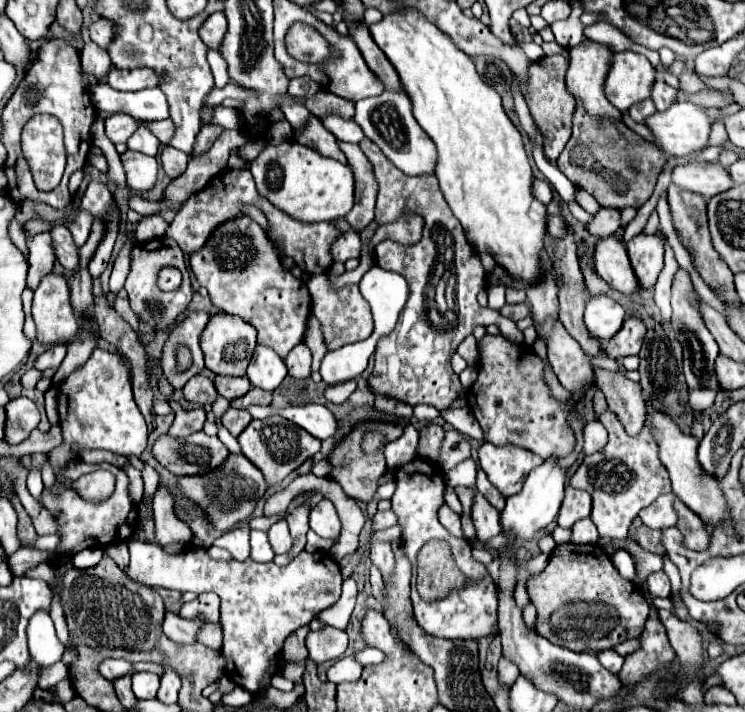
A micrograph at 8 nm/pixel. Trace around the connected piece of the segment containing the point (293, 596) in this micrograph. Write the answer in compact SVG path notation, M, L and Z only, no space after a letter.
M133 541L131 543L131 567L127 575L139 583L151 587L165 587L165 589L179 589L179 591L195 591L207 593L213 591L221 599L221 629L223 629L223 647L221 653L225 657L225 675L239 687L255 693L261 683L265 681L269 663L277 657L283 649L283 641L295 629L307 625L319 611L331 607L341 597L341 573L339 565L331 559L325 551L315 553L299 553L289 565L277 567L271 563L257 563L253 559L247 561L215 561L207 555L205 549L191 549L183 555L167 555L161 547L151 543Z

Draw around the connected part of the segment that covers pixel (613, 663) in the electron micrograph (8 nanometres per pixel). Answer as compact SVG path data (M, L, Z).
M613 649L611 651L601 651L599 655L597 655L597 659L601 661L601 665L605 667L605 669L609 669L611 673L619 673L621 671L621 667L623 667L623 657L619 655L619 653L615 653Z

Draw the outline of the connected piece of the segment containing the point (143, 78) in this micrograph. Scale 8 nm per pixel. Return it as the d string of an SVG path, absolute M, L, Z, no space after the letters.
M111 69L109 73L109 85L117 91L141 91L147 87L157 87L155 83L159 83L159 77L149 69Z

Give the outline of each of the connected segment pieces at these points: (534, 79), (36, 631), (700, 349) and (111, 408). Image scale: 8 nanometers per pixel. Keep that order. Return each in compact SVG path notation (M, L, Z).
M551 55L535 61L529 69L529 111L533 121L541 127L545 135L545 155L549 161L557 161L565 143L571 137L571 117L575 111L575 99L565 89L565 73L569 61L563 55Z
M43 611L35 613L31 617L31 621L29 621L27 635L29 635L29 651L31 651L31 657L39 665L51 667L53 663L61 661L65 647L63 647L63 643L55 635L53 621L51 621L49 613L47 615Z
M677 269L677 273L673 275L673 287L671 287L671 307L673 307L673 317L671 317L671 325L675 327L675 335L679 339L679 343L683 345L683 371L687 377L687 385L689 387L709 387L713 391L721 391L717 385L717 377L715 377L715 359L719 355L719 347L713 339L713 335L709 333L703 315L699 313L699 309L693 305L693 297L695 297L695 289L693 283L689 279L689 273L685 269Z
M95 349L91 357L59 385L57 407L63 445L49 453L55 473L59 473L67 461L79 457L79 449L107 449L117 455L139 457L147 447L147 423L133 401L131 373L123 357L115 351Z

